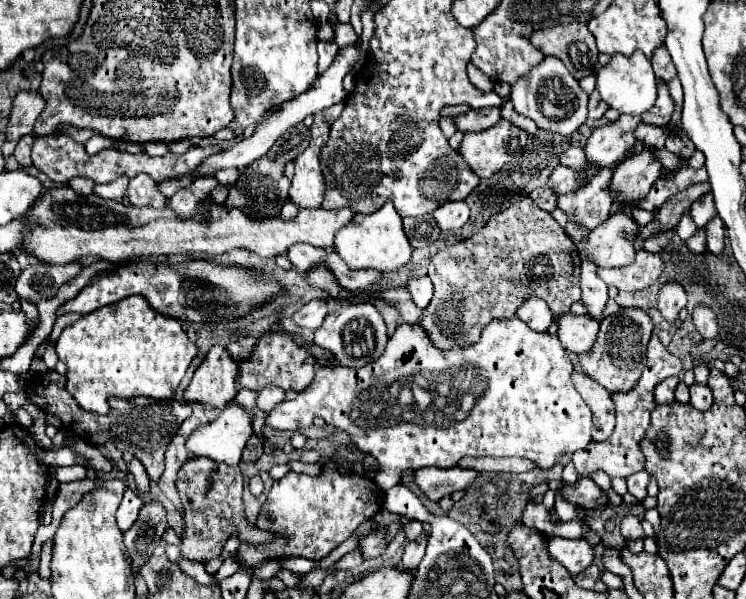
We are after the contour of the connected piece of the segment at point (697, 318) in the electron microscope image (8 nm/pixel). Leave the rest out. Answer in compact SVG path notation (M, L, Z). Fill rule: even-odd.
M705 304L695 306L691 316L693 316L693 324L695 324L697 332L701 334L701 338L715 338L717 336L717 332L719 332L717 314L709 306L705 306Z

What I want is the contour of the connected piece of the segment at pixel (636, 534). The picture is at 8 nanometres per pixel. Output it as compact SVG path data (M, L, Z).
M625 514L621 520L621 534L625 540L637 540L637 538L645 538L643 528L641 528L641 520L633 514Z

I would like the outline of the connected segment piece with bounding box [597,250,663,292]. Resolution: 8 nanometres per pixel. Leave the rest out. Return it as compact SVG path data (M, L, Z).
M639 250L635 256L635 264L629 264L627 268L599 268L597 274L607 286L637 292L655 284L661 272L663 272L663 258L659 254Z

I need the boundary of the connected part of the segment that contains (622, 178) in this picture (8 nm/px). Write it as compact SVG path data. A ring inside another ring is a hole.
M645 146L639 152L633 152L629 158L625 158L613 172L611 180L611 194L625 204L627 200L639 200L651 184L661 176L661 162L655 158L653 148Z

